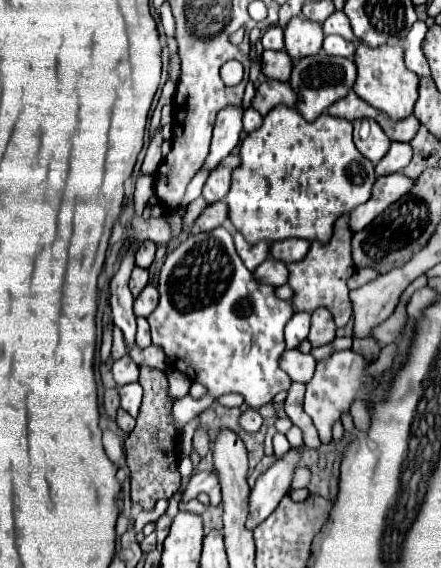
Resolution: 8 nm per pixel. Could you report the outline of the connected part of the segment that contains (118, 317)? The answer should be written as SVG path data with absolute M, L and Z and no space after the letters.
M130 246L122 258L120 258L120 268L116 276L110 282L110 306L112 306L112 322L124 332L124 340L128 348L134 344L134 334L136 334L136 316L132 312L134 296L128 290L128 278L134 268L134 252L136 248Z

